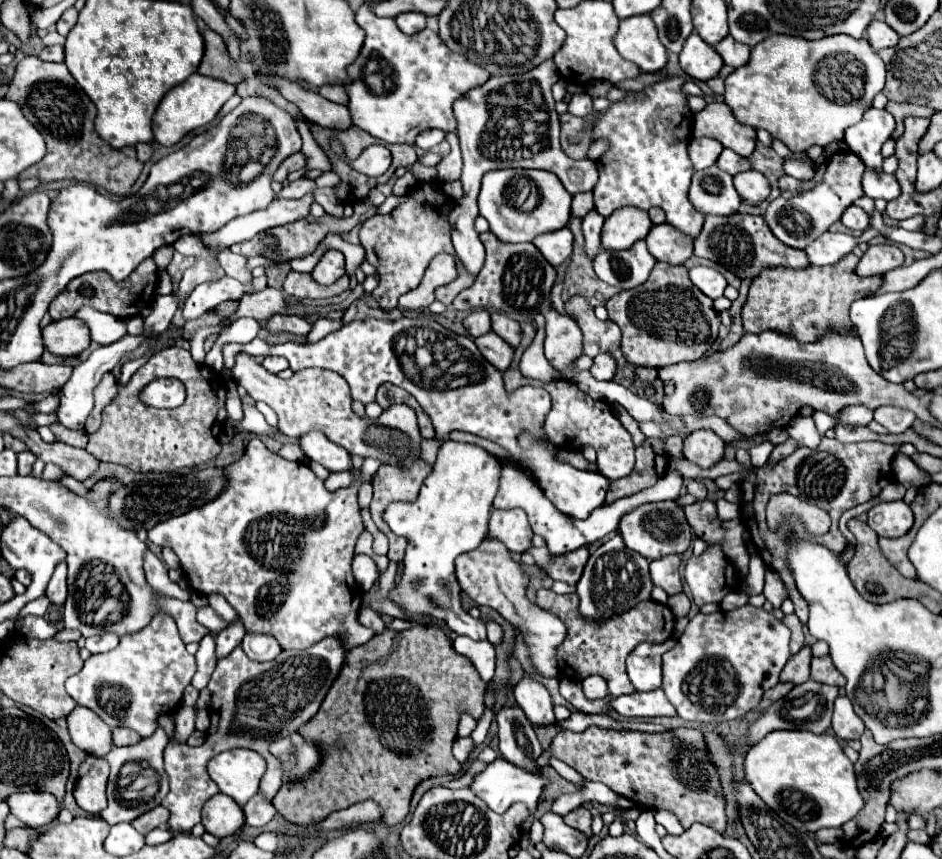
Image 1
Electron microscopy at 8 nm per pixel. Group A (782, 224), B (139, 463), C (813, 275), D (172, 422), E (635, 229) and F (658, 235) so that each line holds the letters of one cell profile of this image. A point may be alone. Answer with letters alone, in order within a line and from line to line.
A
B D
C
E
F

